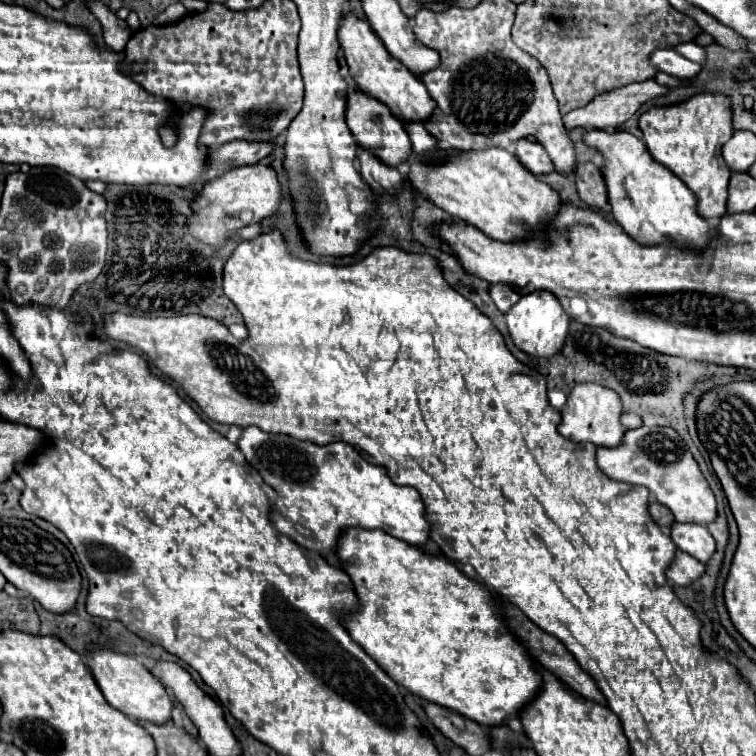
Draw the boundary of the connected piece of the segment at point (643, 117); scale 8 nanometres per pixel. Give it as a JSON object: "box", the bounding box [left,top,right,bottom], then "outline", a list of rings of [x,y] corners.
{"box":[638,92,734,218],"outline":[[[724,92],[694,94],[672,106],[654,106],[640,114],[638,128],[644,134],[644,144],[652,158],[672,170],[700,200],[698,212],[702,218],[720,218],[726,214],[726,190],[730,168],[722,160],[722,146],[734,134],[732,98]]]}

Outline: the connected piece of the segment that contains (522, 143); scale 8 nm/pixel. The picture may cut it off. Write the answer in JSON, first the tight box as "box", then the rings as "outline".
{"box":[516,138,554,174],"outline":[[[520,138],[516,144],[516,158],[530,168],[532,174],[548,174],[554,172],[554,164],[548,156],[548,152],[542,148],[542,144],[536,144],[536,140]]]}

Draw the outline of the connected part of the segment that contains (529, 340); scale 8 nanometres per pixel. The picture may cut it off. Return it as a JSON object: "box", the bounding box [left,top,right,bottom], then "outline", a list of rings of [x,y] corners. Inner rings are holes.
{"box":[506,290,570,358],"outline":[[[538,290],[522,296],[520,302],[508,310],[506,324],[518,350],[536,358],[552,358],[562,350],[562,344],[566,342],[566,336],[570,330],[570,316],[562,312],[562,306],[558,304],[554,294],[546,290]]]}

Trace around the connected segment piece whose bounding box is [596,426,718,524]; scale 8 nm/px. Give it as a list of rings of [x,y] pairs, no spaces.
[[[640,426],[628,430],[624,442],[616,448],[598,448],[596,462],[606,476],[626,484],[640,484],[650,488],[656,500],[670,508],[678,522],[710,524],[718,516],[716,498],[700,472],[698,462],[688,450],[684,438],[674,428]]]

